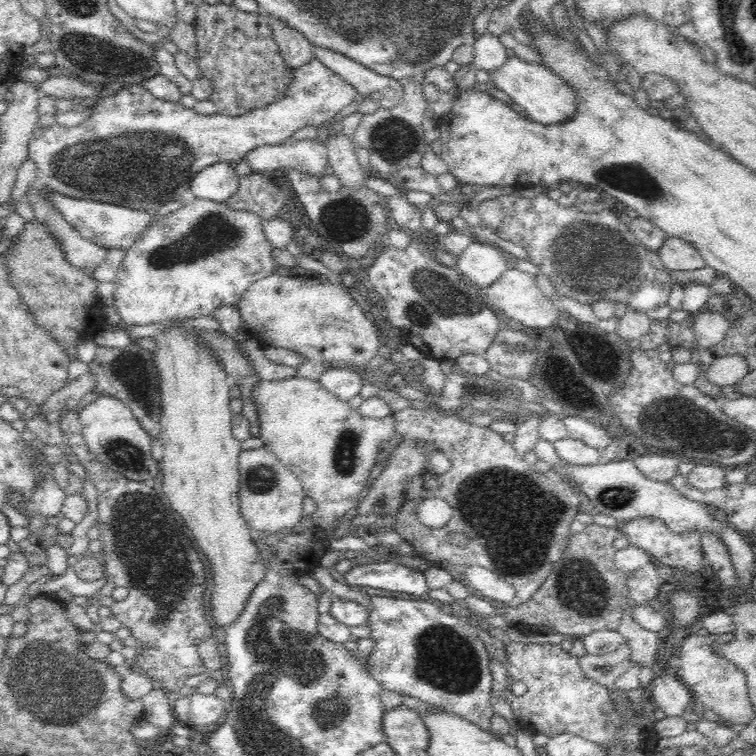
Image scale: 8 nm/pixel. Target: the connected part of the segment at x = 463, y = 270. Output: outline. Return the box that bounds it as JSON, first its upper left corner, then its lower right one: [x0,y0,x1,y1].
[457,240,510,290]

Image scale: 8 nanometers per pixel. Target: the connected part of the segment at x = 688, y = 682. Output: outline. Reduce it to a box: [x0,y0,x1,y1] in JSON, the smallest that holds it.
[675,633,755,724]

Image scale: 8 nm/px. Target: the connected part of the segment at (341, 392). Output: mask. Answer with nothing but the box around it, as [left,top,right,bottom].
[318,369,364,402]

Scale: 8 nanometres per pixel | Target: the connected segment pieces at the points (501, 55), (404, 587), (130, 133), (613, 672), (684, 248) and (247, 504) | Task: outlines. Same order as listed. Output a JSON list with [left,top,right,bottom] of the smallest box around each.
[[472,33,508,73],[343,559,429,596],[27,58,360,212],[579,642,634,687],[657,237,706,271],[239,448,305,540]]

